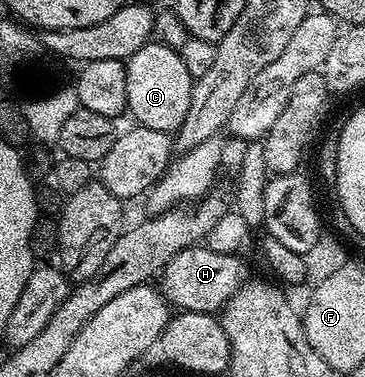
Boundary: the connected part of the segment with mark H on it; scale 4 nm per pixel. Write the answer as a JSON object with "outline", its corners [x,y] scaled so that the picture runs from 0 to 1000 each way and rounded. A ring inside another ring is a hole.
{"outline":[[[564,647],[504,658],[490,674],[471,679],[471,690],[460,690],[460,700],[444,714],[444,788],[488,828],[512,822],[595,836],[622,796],[677,745],[674,706],[658,687],[652,674],[586,668]]]}

